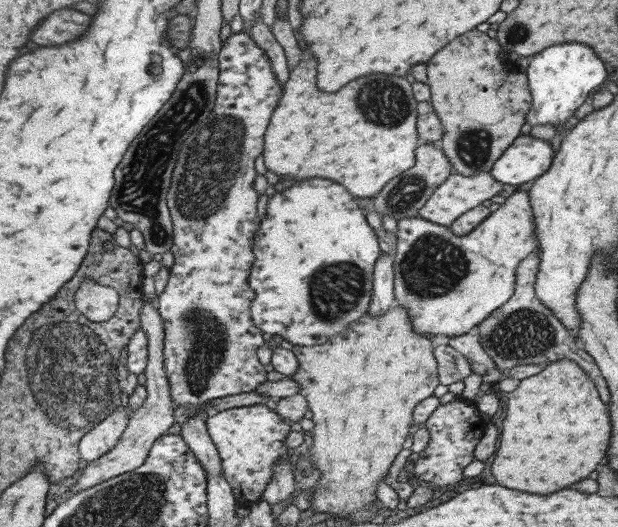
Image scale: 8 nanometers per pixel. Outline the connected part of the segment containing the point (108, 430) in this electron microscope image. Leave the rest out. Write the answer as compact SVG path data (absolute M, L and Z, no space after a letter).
M116 407L106 419L87 431L79 441L79 452L83 464L98 459L114 447L118 438L128 425L129 407Z

